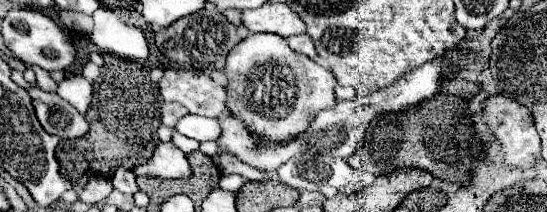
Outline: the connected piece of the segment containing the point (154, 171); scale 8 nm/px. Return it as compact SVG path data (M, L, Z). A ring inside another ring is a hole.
M171 142L159 144L151 159L133 171L135 174L147 174L153 178L183 180L191 178L191 166L187 156L179 148L175 148Z

